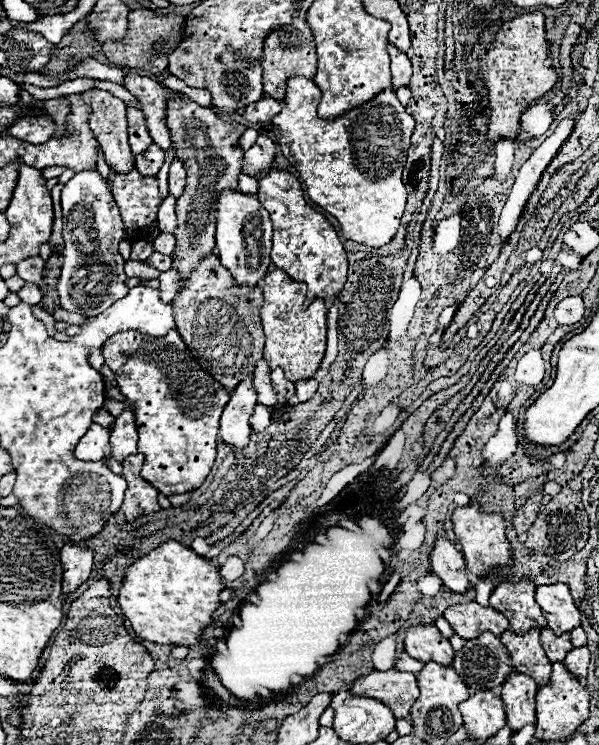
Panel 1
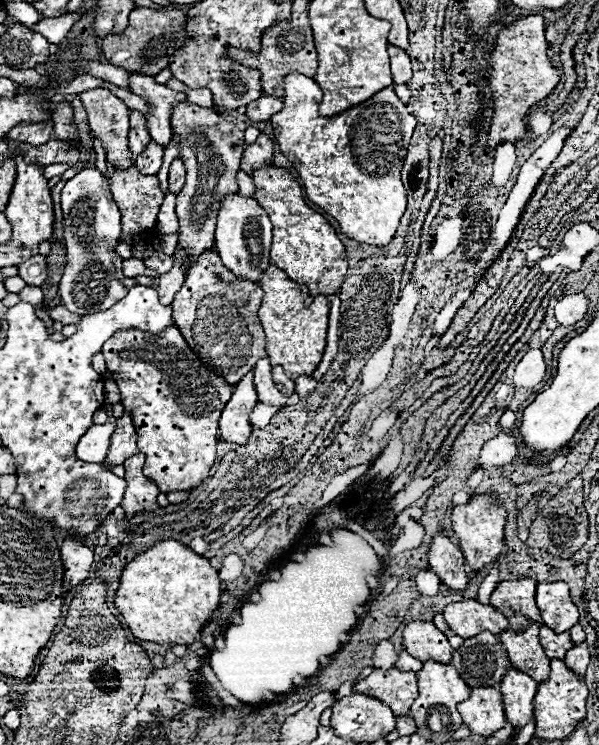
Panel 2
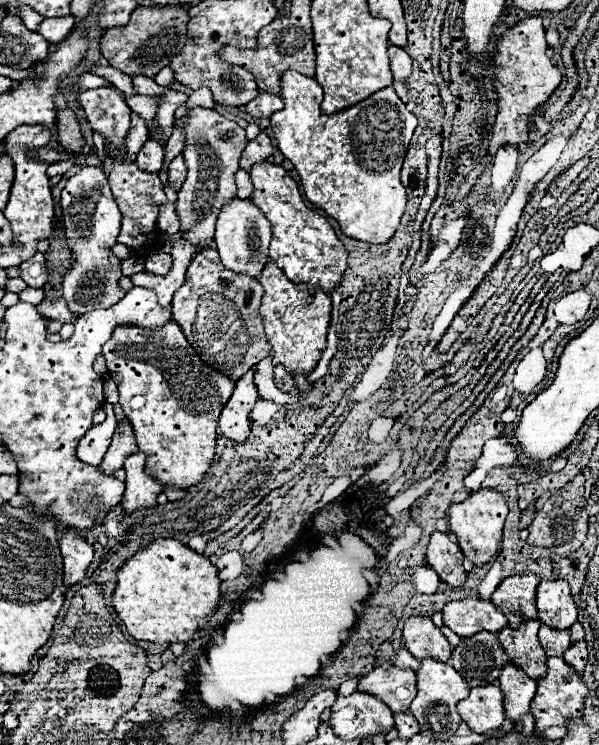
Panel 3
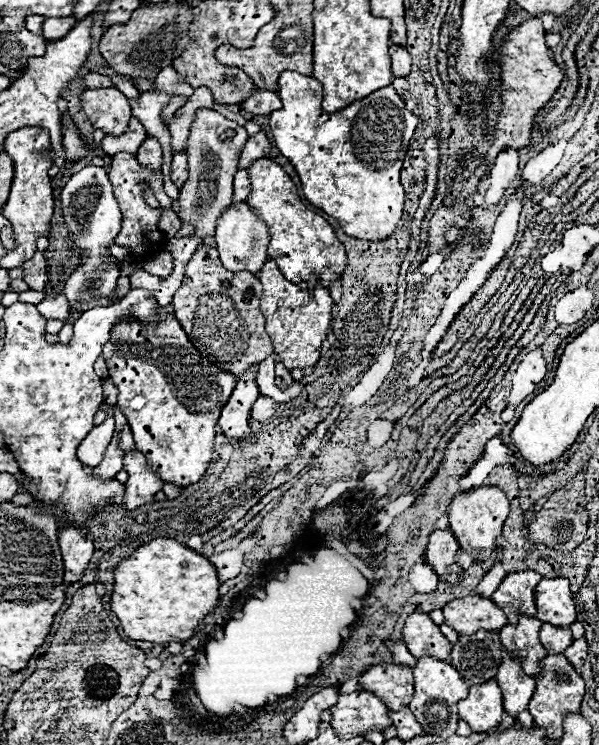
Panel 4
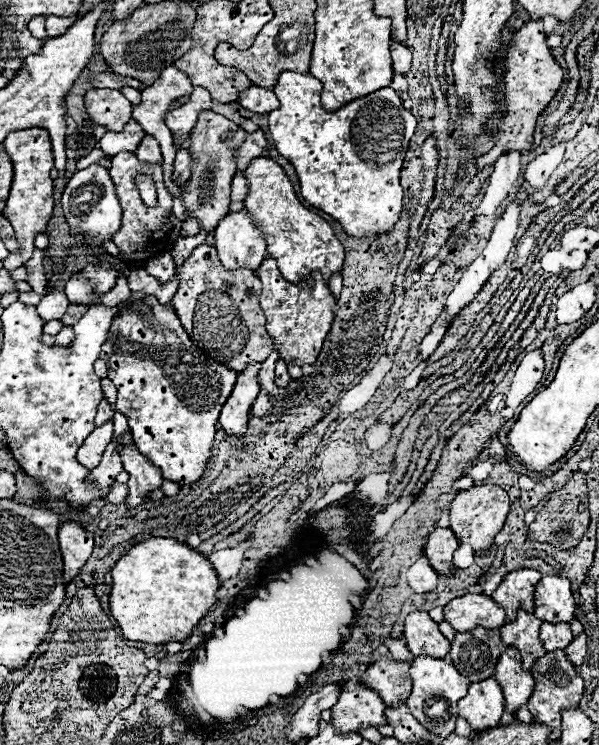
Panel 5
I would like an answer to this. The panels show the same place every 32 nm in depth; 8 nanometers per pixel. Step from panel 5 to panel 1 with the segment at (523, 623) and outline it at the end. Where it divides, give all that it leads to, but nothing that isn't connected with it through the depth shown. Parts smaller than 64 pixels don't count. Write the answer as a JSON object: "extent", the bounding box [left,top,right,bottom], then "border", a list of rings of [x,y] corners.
{"extent":[502,628,552,686],"border":[[[532,628],[526,634],[514,634],[506,630],[502,636],[502,644],[510,650],[512,666],[516,672],[530,676],[538,686],[550,682],[552,664],[546,660],[546,654],[540,646],[540,630]]]}

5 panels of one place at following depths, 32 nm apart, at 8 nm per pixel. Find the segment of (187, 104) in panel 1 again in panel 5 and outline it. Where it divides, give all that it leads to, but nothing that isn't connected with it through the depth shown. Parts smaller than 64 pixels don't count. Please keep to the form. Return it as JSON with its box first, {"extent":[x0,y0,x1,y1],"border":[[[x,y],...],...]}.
{"extent":[182,110,246,234],"border":[[[202,110],[198,114],[196,126],[190,132],[190,154],[192,154],[192,174],[188,180],[188,186],[182,194],[182,202],[186,208],[188,218],[196,218],[200,224],[200,232],[212,234],[218,220],[228,212],[230,206],[230,186],[232,176],[236,174],[236,158],[234,150],[246,140],[246,132],[230,122],[228,118],[212,112]]]}

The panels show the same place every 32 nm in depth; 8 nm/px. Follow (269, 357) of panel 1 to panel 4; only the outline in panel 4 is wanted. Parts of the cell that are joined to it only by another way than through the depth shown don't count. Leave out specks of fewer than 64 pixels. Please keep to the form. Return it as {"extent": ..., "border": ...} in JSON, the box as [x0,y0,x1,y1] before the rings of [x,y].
{"extent":[260,260,332,370],"border":[[[268,260],[260,270],[260,282],[264,286],[260,312],[266,318],[266,334],[272,340],[276,362],[282,362],[288,370],[292,368],[310,368],[316,366],[320,358],[322,342],[328,336],[328,328],[332,322],[332,298],[328,290],[320,284],[310,290],[306,284],[292,284],[278,270],[274,260]]]}

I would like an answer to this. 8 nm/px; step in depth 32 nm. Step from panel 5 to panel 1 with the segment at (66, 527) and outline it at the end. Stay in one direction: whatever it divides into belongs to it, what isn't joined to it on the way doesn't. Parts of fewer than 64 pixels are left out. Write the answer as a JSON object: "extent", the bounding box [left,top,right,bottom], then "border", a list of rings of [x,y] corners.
{"extent":[60,542,92,594],"border":[[[66,542],[60,552],[60,560],[62,560],[62,570],[64,570],[62,572],[62,576],[64,576],[62,592],[72,594],[90,578],[92,552],[74,542]]]}

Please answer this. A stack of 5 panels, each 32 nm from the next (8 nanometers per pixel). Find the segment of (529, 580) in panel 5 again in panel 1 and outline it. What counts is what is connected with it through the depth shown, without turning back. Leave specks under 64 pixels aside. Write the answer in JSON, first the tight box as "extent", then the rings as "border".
{"extent":[490,582,546,632],"border":[[[504,582],[494,588],[490,606],[508,618],[512,632],[546,628],[546,618],[534,600],[534,590],[532,582]]]}

